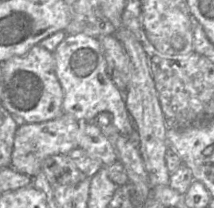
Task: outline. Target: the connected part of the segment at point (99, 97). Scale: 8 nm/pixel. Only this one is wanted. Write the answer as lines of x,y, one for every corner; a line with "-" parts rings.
68,34
53,51
57,78
63,90
62,109
79,121
92,121
101,113
111,115
111,123
123,136
131,136
134,125
126,107
125,95
114,84
99,38

